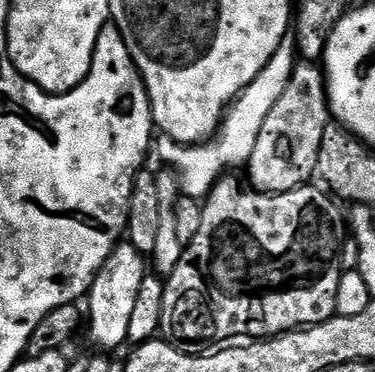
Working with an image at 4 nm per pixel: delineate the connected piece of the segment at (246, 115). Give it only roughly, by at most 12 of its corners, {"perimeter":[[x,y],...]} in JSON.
{"perimeter":[[280,44],[211,140],[155,145],[183,195],[203,201],[247,165],[297,63]]}

